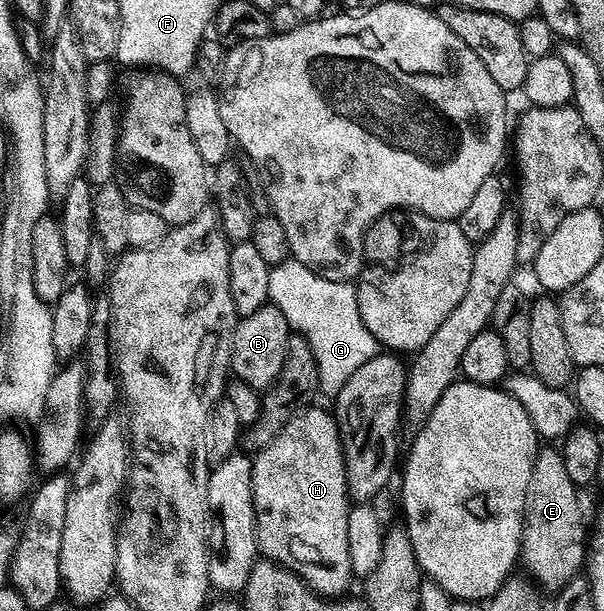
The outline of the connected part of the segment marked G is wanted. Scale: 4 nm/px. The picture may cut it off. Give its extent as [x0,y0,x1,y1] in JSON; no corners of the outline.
[268,259,380,395]

